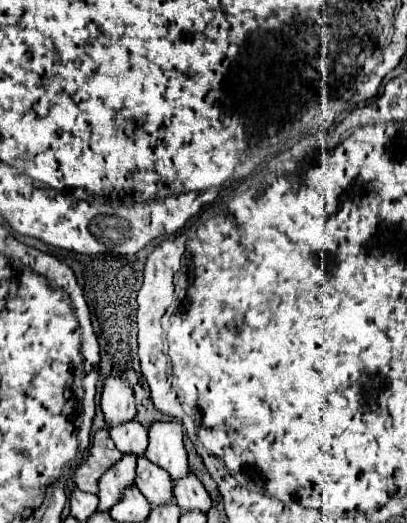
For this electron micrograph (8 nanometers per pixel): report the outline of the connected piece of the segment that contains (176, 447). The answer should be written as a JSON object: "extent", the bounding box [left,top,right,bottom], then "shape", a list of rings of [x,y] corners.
{"extent":[145,421,189,481],"shape":[[[157,421],[149,429],[149,447],[145,457],[163,467],[173,481],[189,475],[187,453],[183,447],[183,427],[177,421]]]}

